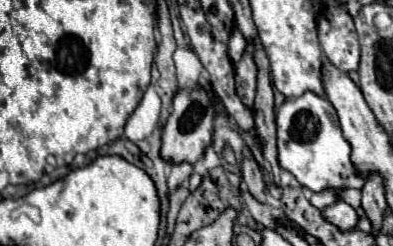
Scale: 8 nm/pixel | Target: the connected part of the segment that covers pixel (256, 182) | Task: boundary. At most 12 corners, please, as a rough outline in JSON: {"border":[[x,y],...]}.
{"border":[[242,154],[242,180],[252,196],[266,200],[260,166]]}

